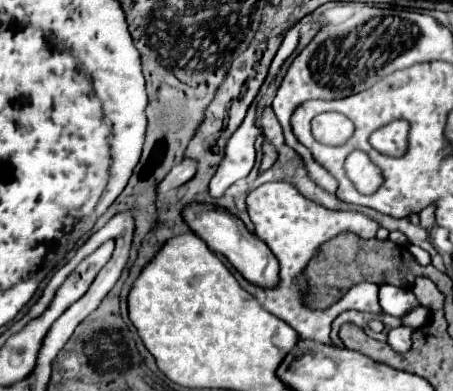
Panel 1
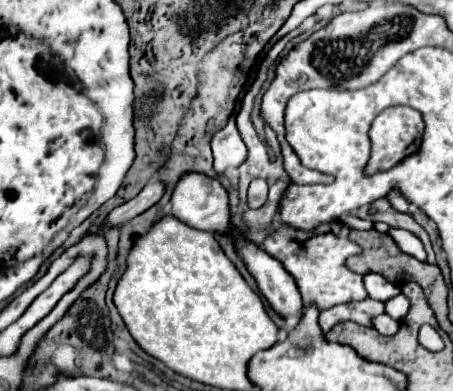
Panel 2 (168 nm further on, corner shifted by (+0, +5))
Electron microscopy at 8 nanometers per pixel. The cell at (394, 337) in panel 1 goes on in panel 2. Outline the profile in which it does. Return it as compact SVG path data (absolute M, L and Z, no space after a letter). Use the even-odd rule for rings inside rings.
M380 314L380 316L374 316L372 318L372 326L380 332L380 334L384 334L384 336L392 336L396 330L398 330L398 322L394 320L394 318L390 318L388 314Z

